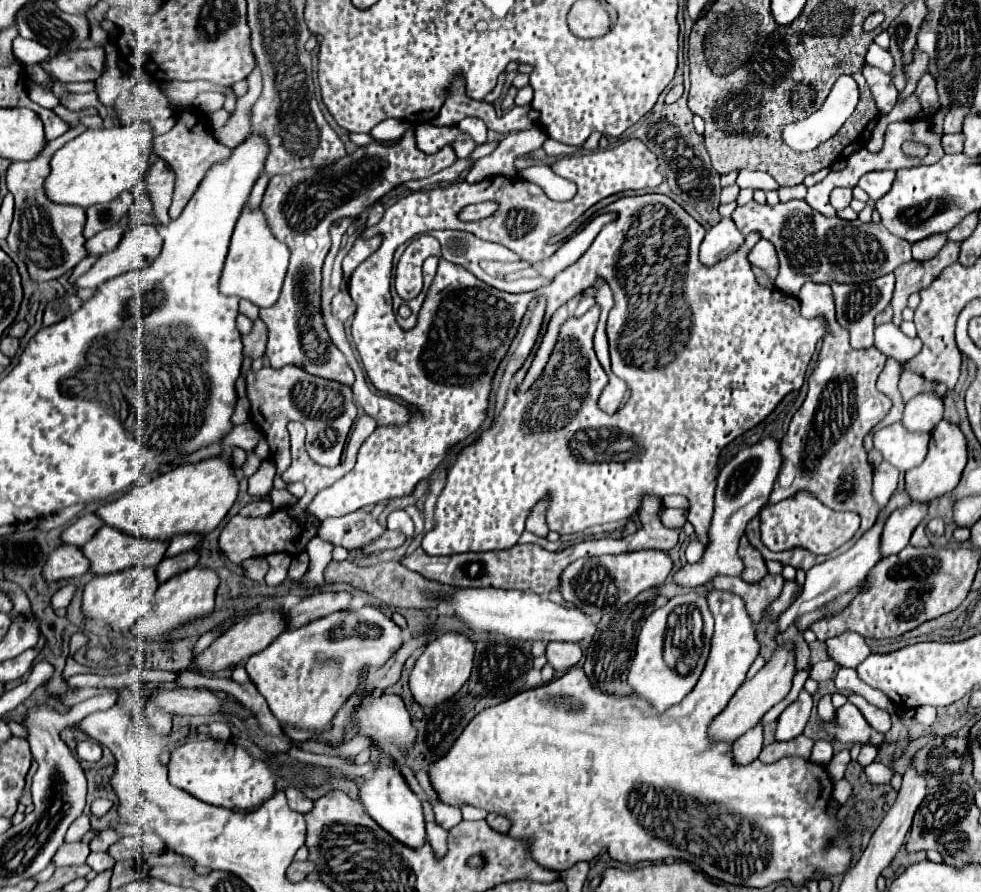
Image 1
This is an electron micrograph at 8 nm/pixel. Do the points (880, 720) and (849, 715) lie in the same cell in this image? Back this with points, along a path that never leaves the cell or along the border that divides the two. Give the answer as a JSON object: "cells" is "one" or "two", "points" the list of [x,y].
{"cells":"two","points":[[847,702],[853,703],[855,707],[858,707],[860,713],[862,713],[872,729],[884,734]]}

